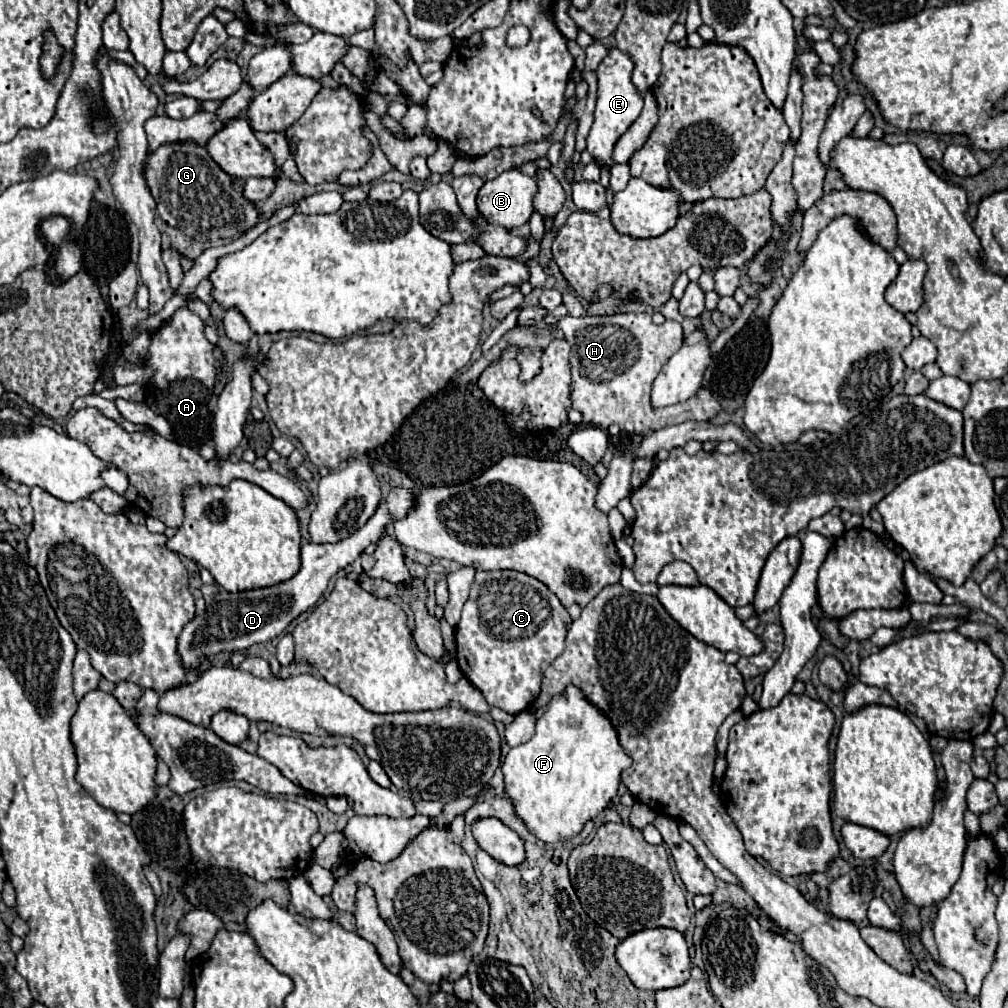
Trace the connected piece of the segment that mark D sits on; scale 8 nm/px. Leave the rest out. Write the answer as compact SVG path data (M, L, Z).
M396 488L390 492L386 504L378 506L376 514L350 538L336 542L336 544L304 544L302 546L302 566L296 576L292 576L286 582L280 582L276 586L268 588L256 588L256 590L244 590L244 592L226 592L218 590L218 594L212 598L212 602L206 606L204 614L196 614L178 636L178 656L182 658L182 664L190 672L198 672L198 666L218 654L218 652L234 652L234 650L246 650L252 644L268 642L276 636L280 636L286 626L312 608L316 600L322 596L322 592L328 586L328 580L346 564L352 564L366 546L378 540L378 536L384 532L388 522L394 522L398 518L404 518L408 510L414 506L414 490Z

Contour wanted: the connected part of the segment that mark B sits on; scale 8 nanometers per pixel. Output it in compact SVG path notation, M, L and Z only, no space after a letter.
M506 170L500 176L496 176L494 180L484 182L484 186L478 192L476 204L478 204L478 212L484 216L484 220L488 224L512 230L512 228L518 228L528 222L530 214L534 212L534 206L532 206L534 194L536 194L536 182L530 176L526 176L518 170Z

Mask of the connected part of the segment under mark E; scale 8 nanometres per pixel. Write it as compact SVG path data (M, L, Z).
M614 48L608 52L608 56L600 62L598 70L598 104L594 112L594 124L588 134L588 154L594 158L594 162L600 168L612 168L612 150L618 138L630 128L630 124L640 116L642 112L642 96L634 88L630 76L632 76L632 60L622 50Z

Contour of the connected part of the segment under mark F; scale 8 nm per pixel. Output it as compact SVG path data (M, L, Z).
M568 686L564 694L552 698L544 716L536 720L536 734L528 742L512 748L504 758L504 788L514 804L514 814L526 824L530 834L552 844L580 834L582 826L608 806L618 792L620 774L630 762L632 758L624 754L610 720L606 720L606 716L602 716L602 712L592 706L576 686Z

